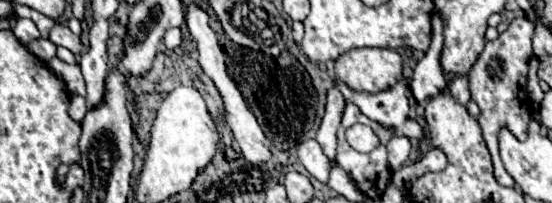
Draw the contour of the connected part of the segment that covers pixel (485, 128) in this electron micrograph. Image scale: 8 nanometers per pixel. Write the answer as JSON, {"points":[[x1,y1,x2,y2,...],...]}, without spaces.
{"points":[[526,17,514,19,504,33,496,41,486,41,484,51,480,53,478,61,470,69,470,93,472,99,482,109,480,115,480,127,484,133,484,141,490,149,492,163,494,163,494,177,504,187,514,187,514,179,506,173,500,153,498,153,498,133,500,129,508,129,518,141,524,141,528,137,528,121,530,121,530,105,528,105,528,91,526,91,526,79,528,79,528,59,532,53,532,31,534,23,530,23]]}

